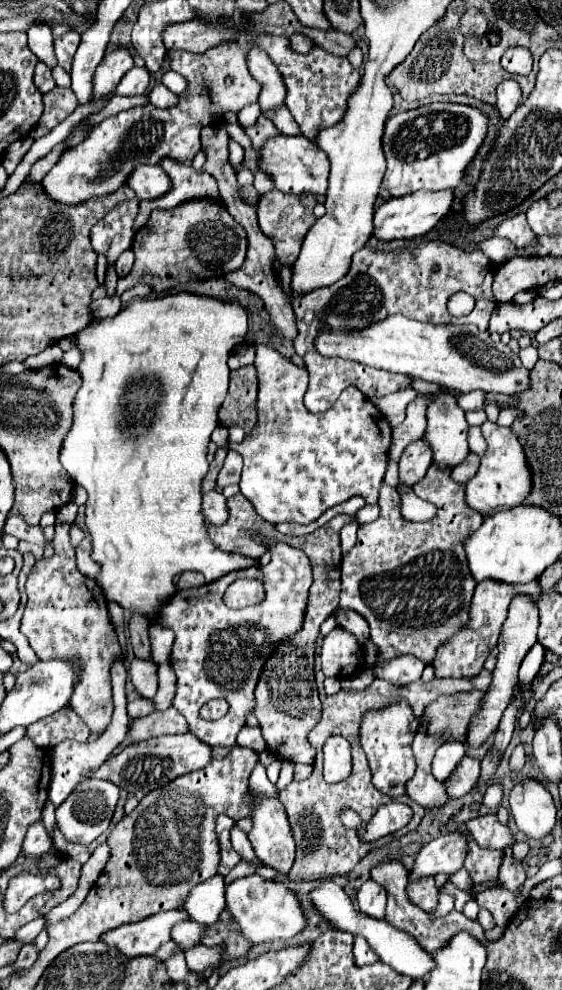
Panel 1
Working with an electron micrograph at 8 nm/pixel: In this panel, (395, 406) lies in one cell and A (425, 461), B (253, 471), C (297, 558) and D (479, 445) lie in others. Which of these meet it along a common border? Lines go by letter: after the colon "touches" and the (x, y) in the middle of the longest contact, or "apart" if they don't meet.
A: apart
B: touches (381, 413)
C: apart
D: apart

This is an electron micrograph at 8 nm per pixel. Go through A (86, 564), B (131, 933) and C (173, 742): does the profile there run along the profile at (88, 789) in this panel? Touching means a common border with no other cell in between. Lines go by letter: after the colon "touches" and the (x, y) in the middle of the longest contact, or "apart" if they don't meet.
A: apart
B: apart
C: touches (107, 780)

